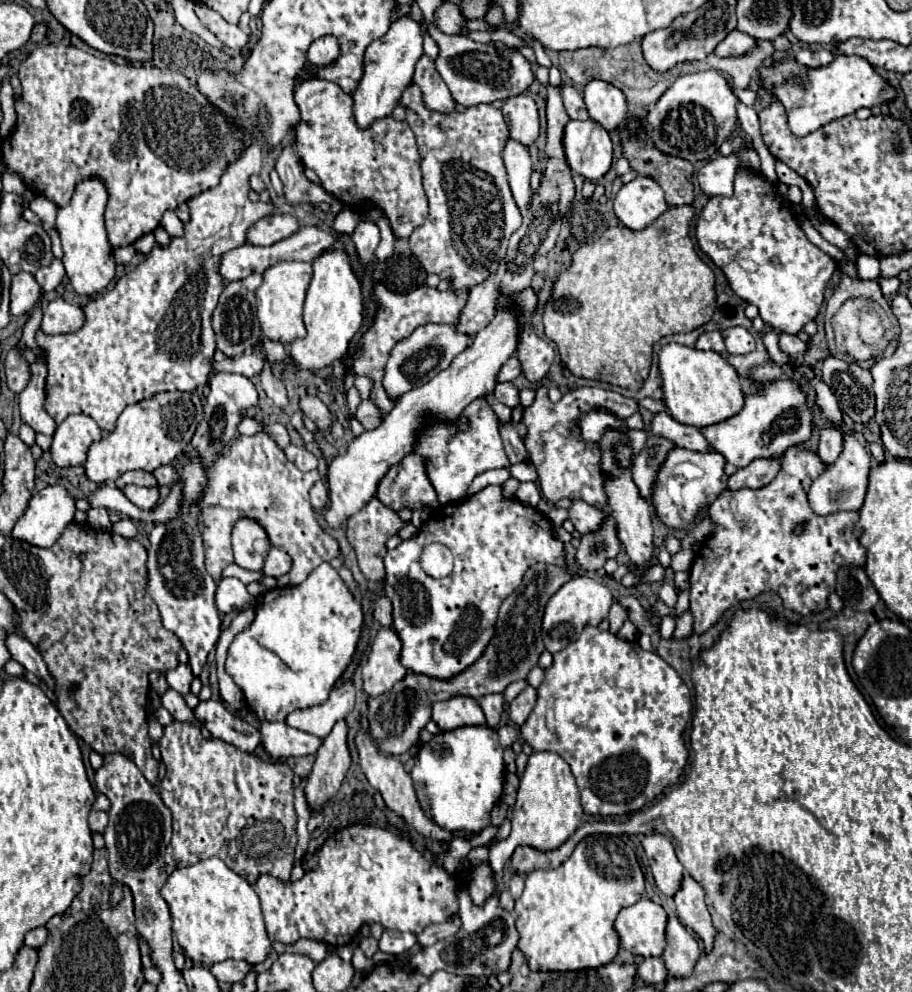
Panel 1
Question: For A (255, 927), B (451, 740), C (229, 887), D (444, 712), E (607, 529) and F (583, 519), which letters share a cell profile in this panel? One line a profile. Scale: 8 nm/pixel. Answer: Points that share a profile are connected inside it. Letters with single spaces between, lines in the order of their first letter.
A C
B
D
E
F

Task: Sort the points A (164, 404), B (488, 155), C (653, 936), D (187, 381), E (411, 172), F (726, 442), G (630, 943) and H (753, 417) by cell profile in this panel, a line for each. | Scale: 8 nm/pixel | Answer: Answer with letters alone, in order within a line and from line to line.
A
B
C G
D
E
F H

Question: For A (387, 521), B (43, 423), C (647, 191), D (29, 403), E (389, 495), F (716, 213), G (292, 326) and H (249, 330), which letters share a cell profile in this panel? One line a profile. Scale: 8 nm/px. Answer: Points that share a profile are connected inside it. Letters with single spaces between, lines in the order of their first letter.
A
B D
C
E
F
G
H

